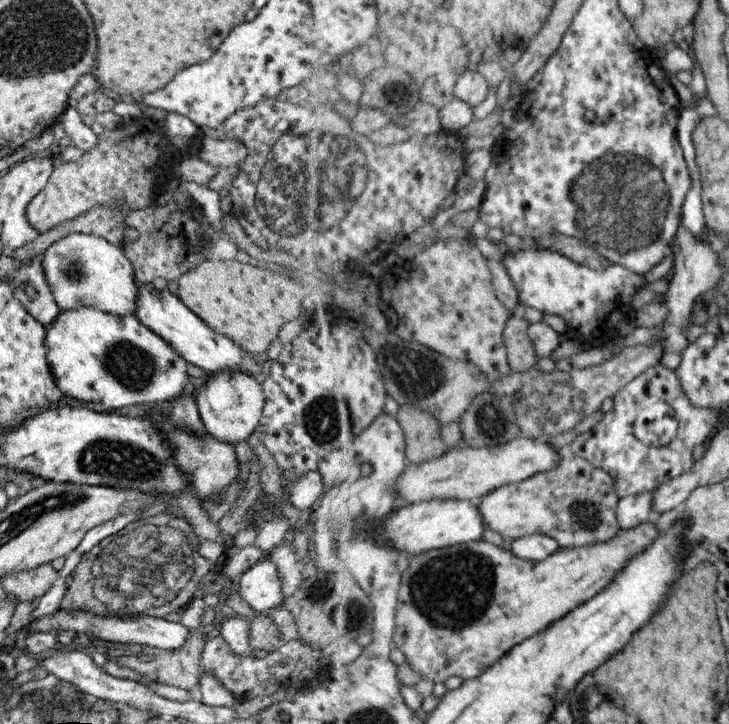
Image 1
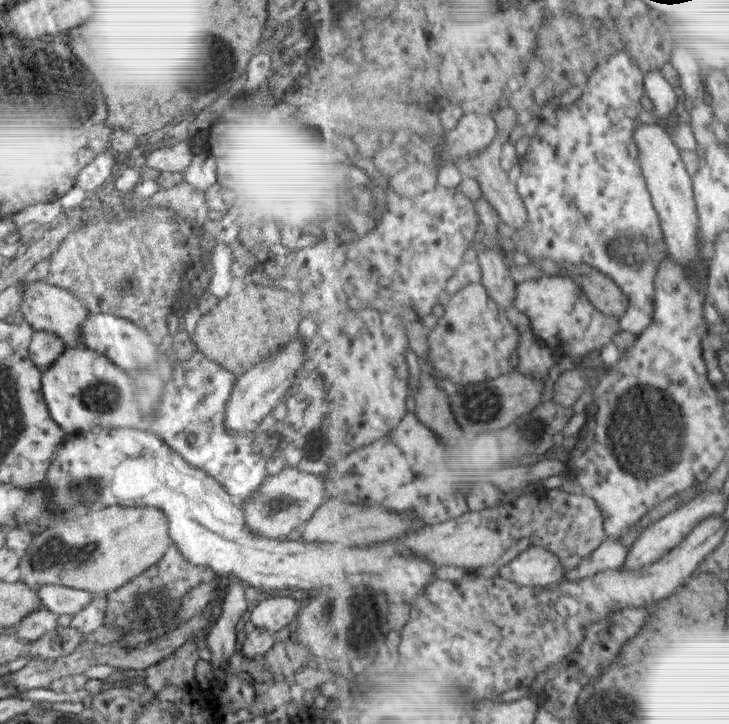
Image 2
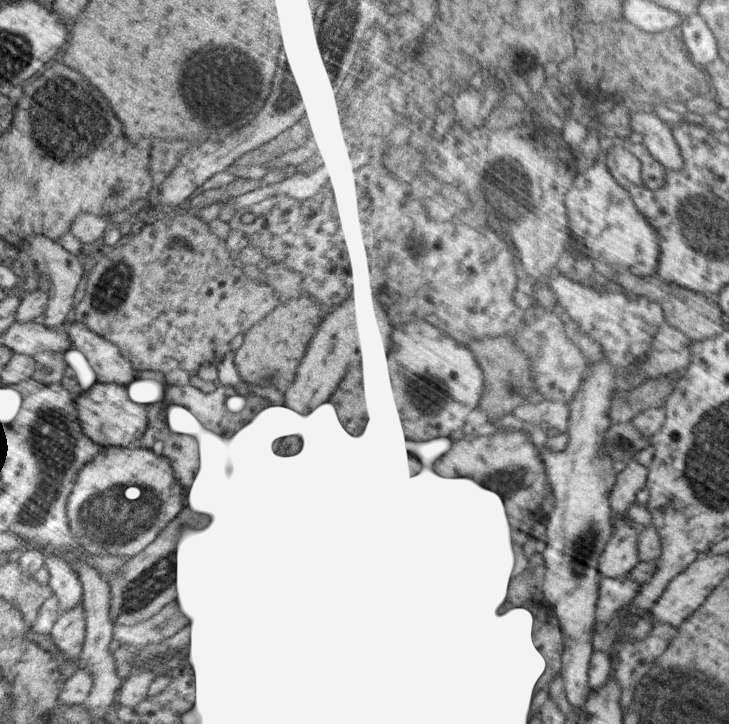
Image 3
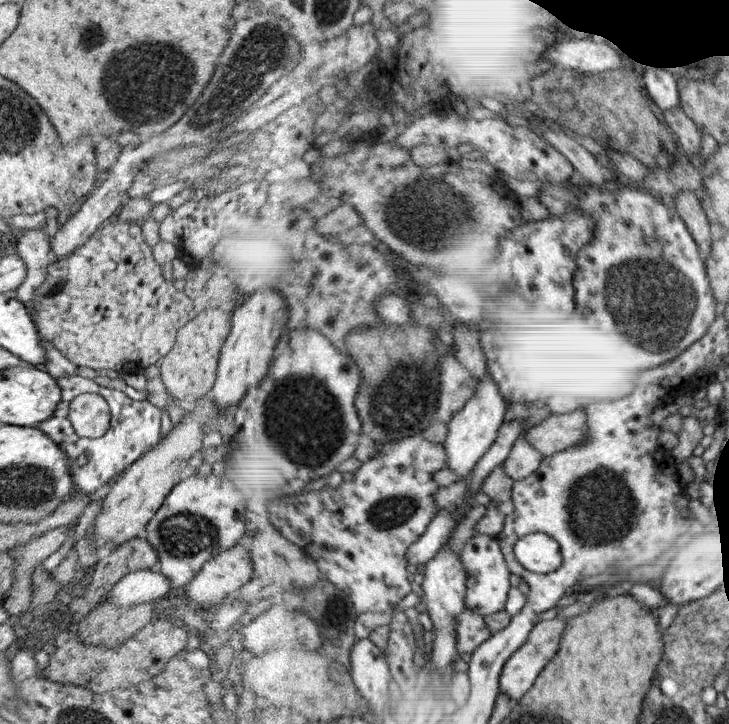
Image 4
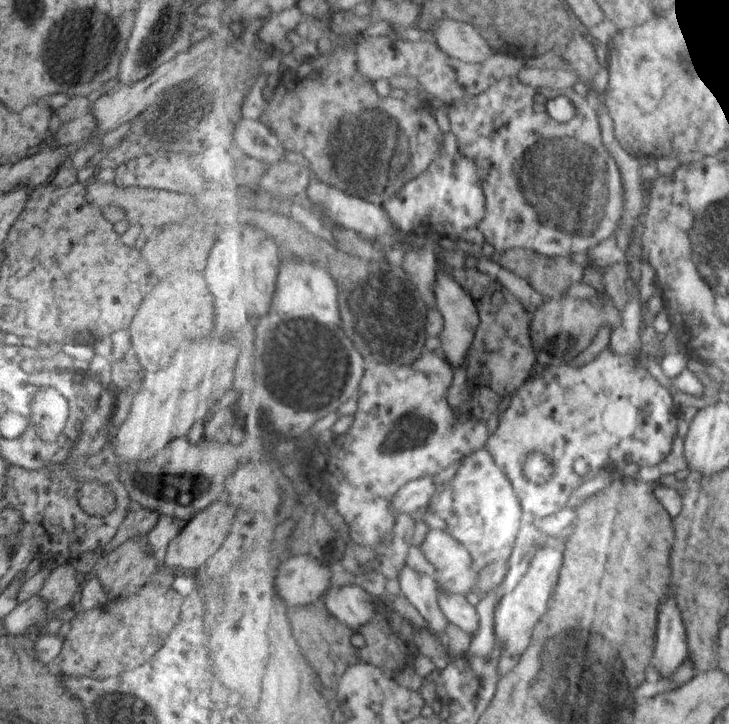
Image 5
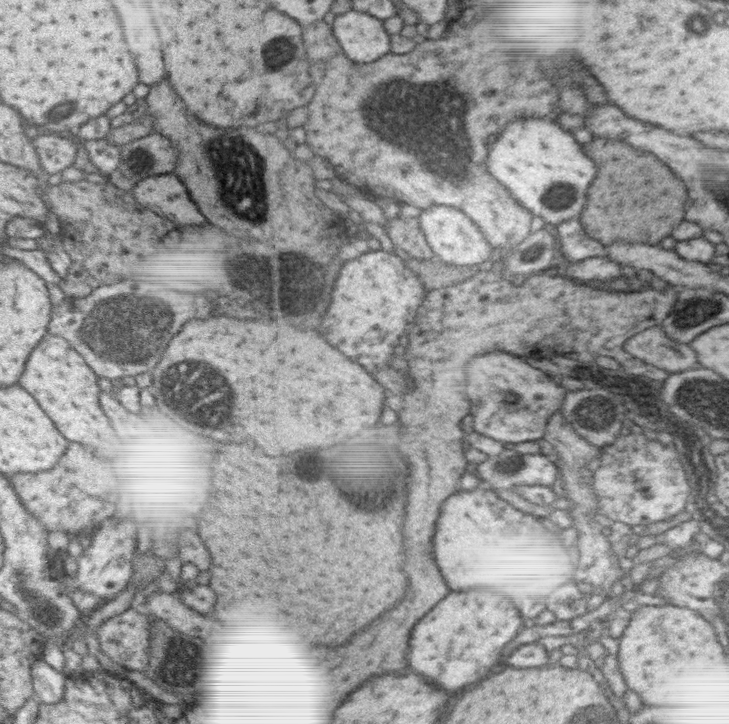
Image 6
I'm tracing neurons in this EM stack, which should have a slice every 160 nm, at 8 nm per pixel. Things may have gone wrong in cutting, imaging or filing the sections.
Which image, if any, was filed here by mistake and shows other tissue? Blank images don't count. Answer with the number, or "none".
6

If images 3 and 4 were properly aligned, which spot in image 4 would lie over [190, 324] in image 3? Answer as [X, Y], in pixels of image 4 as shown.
[123, 330]

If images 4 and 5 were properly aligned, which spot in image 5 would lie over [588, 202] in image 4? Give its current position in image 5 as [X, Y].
[497, 105]

